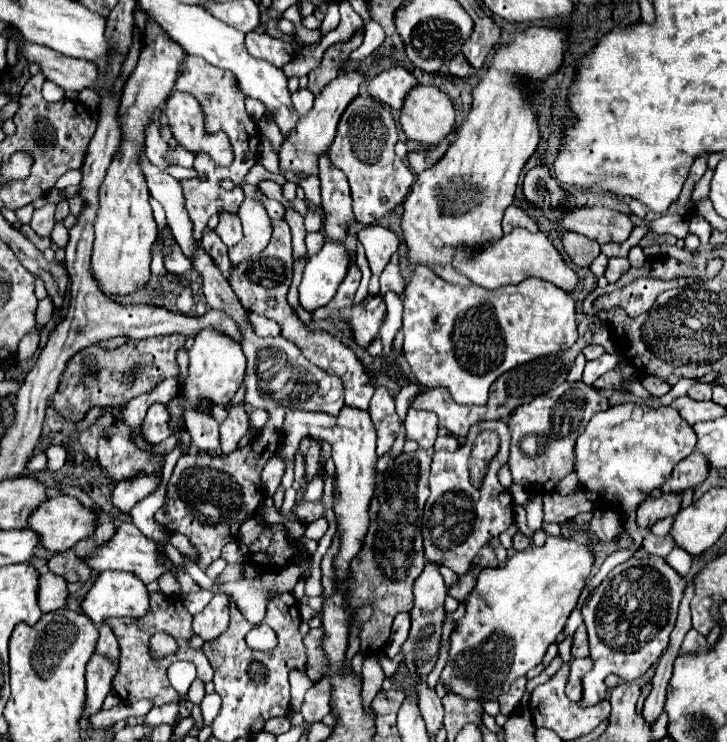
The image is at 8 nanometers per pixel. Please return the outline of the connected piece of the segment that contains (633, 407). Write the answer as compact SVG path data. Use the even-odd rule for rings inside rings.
M620 403L614 407L608 407L606 411L598 411L590 423L586 425L586 431L576 441L576 463L574 473L578 475L578 481L584 489L598 493L600 505L610 505L620 513L620 521L624 523L626 511L640 507L654 489L662 487L666 479L670 479L676 463L686 459L696 449L696 433L692 431L690 423L684 423L680 415L676 415L676 409L672 407L650 407L648 403Z

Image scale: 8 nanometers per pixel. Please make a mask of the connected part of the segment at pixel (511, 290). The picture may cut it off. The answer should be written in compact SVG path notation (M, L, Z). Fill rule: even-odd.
M418 267L404 291L404 357L408 359L416 381L426 387L450 389L456 403L484 405L488 389L502 373L528 361L568 351L578 339L574 299L560 287L542 279L524 279L518 285L506 285L494 291L478 285L460 287L446 283L432 269Z

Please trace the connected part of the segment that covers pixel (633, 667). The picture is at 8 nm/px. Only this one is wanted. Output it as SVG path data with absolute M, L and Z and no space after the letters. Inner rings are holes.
M646 555L644 559L632 557L614 567L608 577L586 597L582 617L588 629L594 669L582 677L582 705L596 705L606 697L606 675L616 673L624 681L634 681L658 661L662 651L668 647L668 637L674 629L684 589L684 577L678 575L666 559Z

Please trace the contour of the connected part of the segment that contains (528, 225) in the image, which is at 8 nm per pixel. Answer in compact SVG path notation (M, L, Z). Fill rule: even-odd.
M510 205L510 207L506 209L506 213L504 213L502 229L504 229L504 233L510 233L510 231L516 229L516 227L524 227L524 229L528 229L528 231L532 231L532 233L538 231L538 225L536 225L520 207Z

